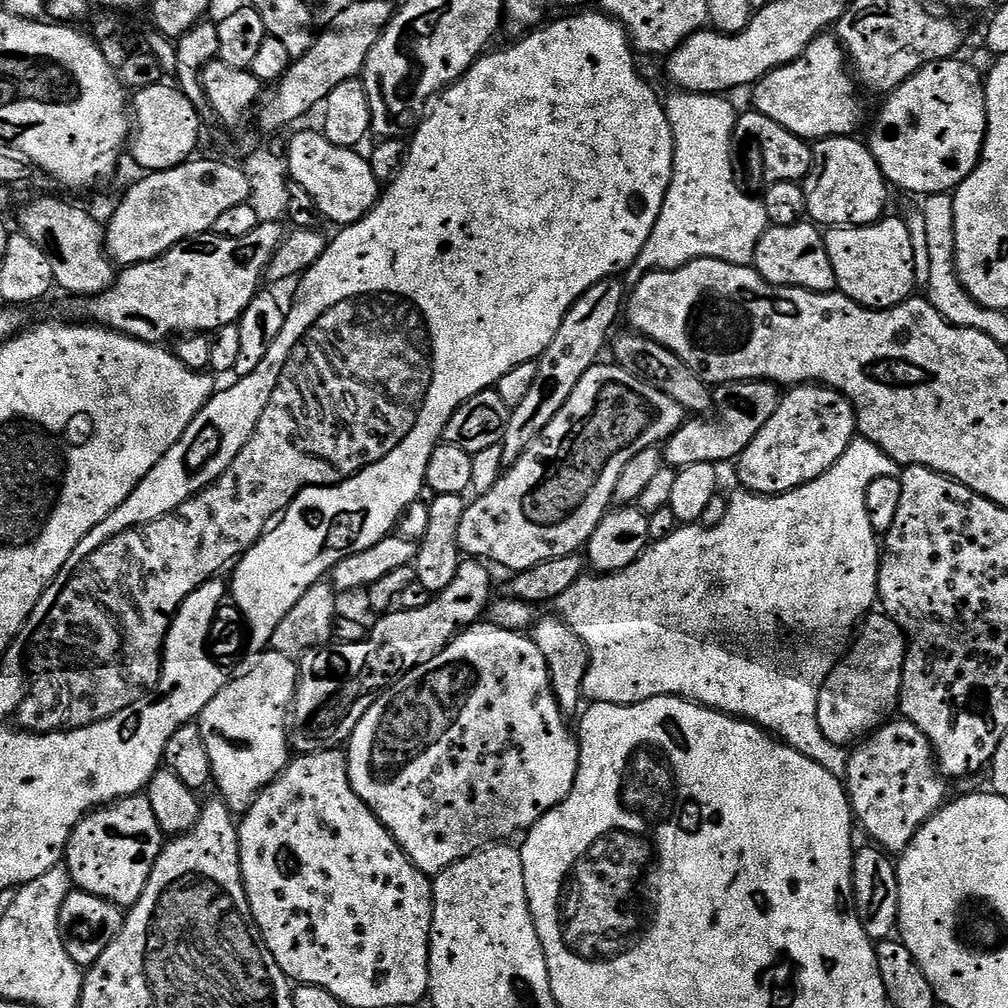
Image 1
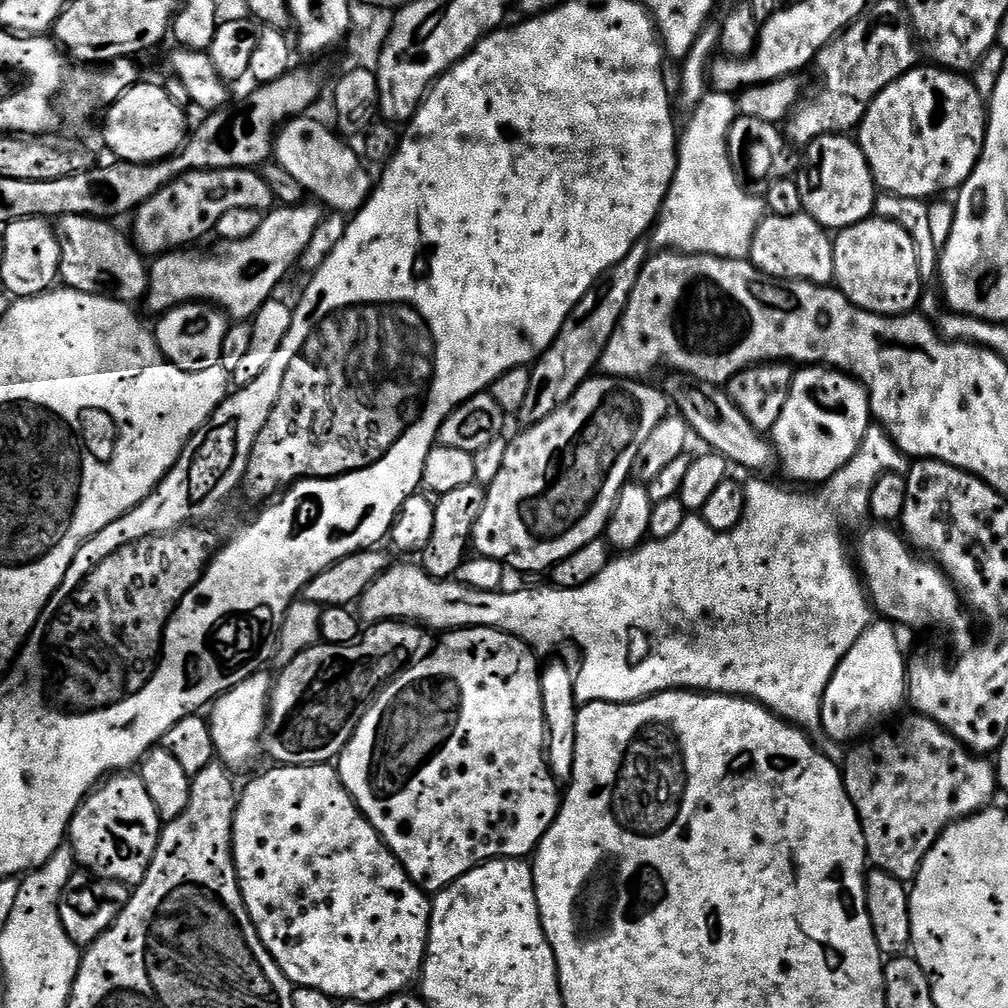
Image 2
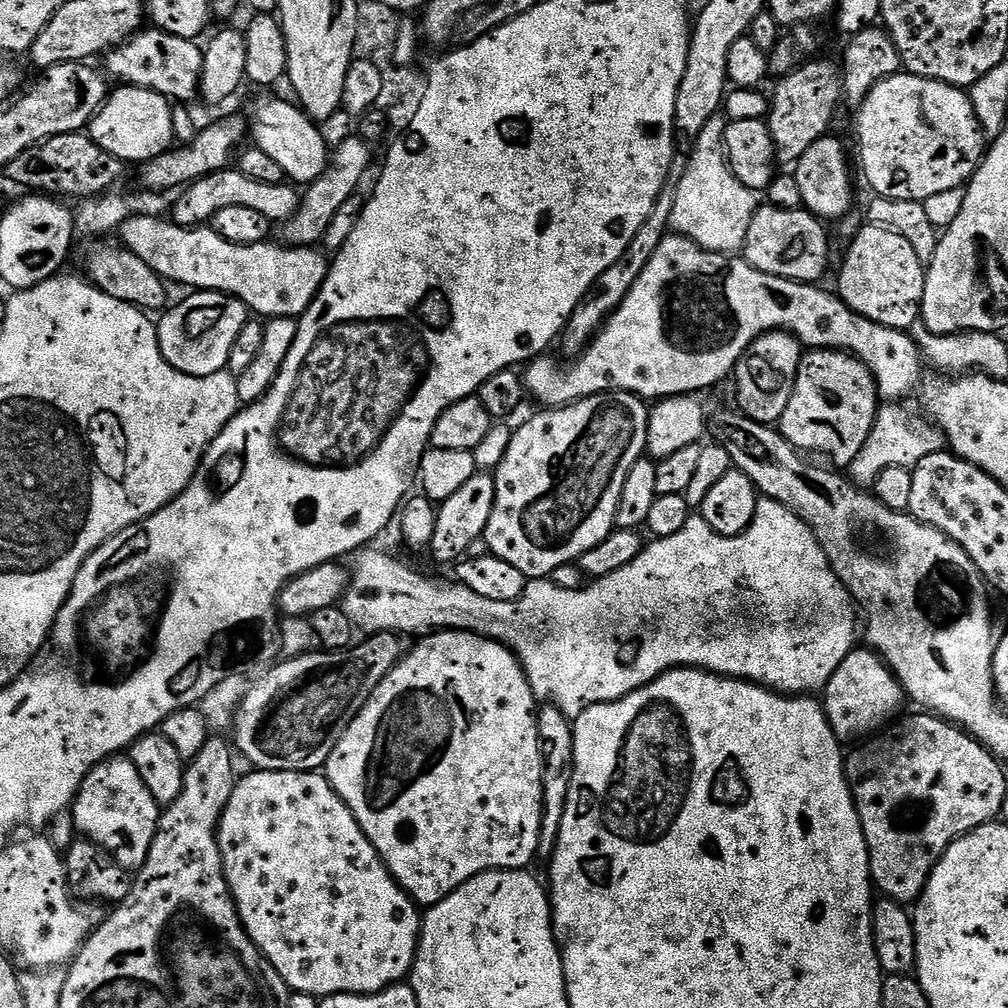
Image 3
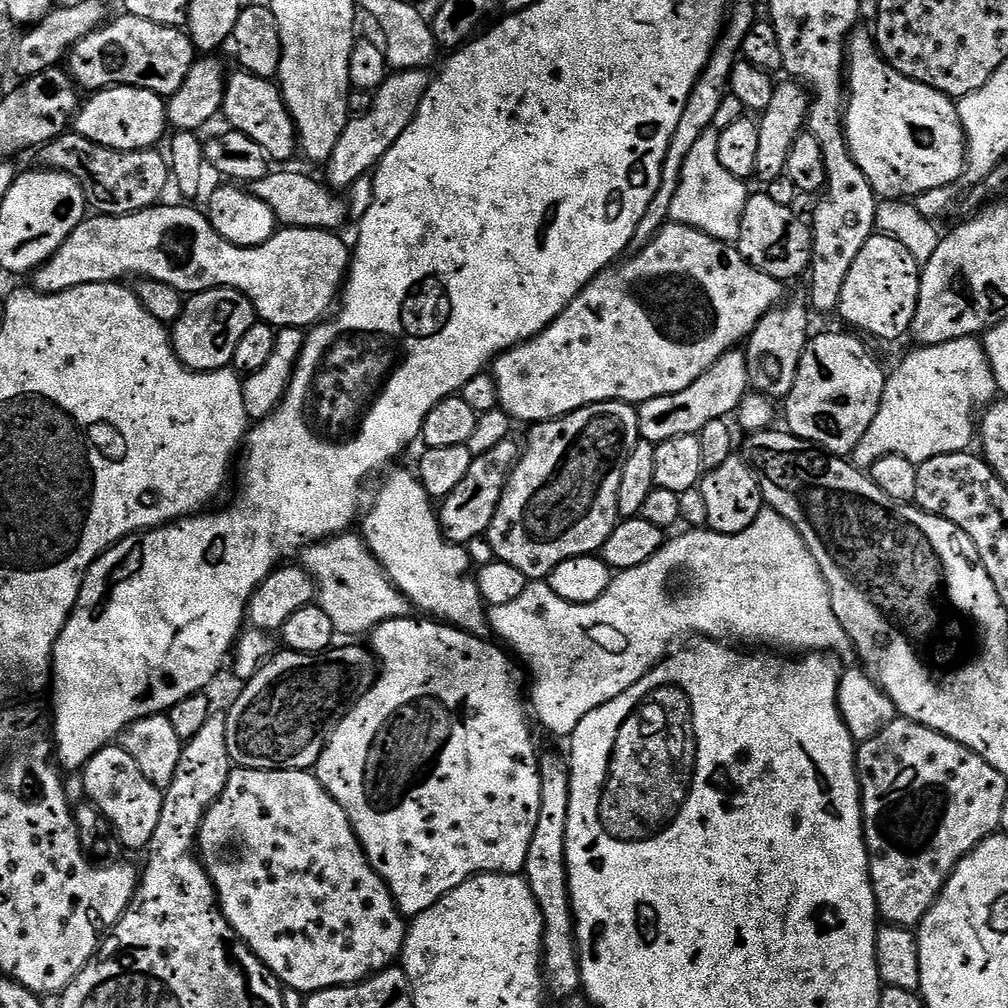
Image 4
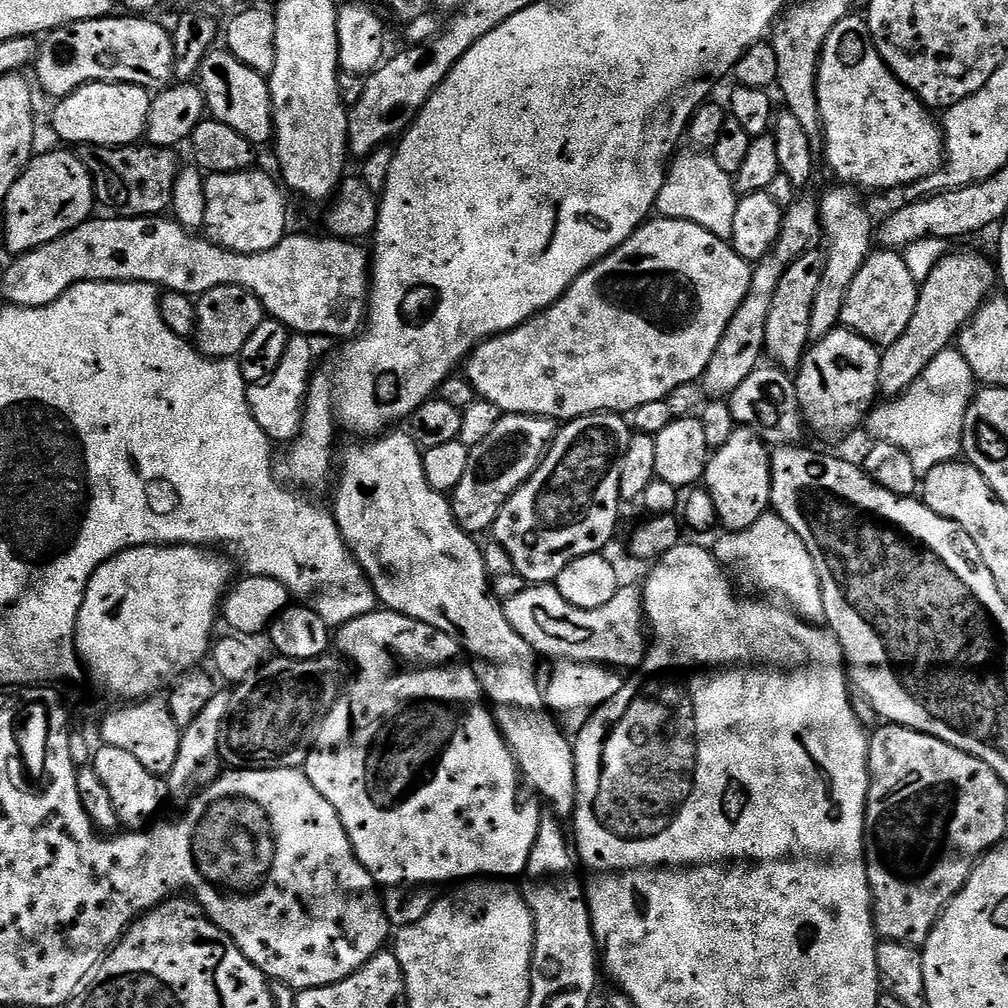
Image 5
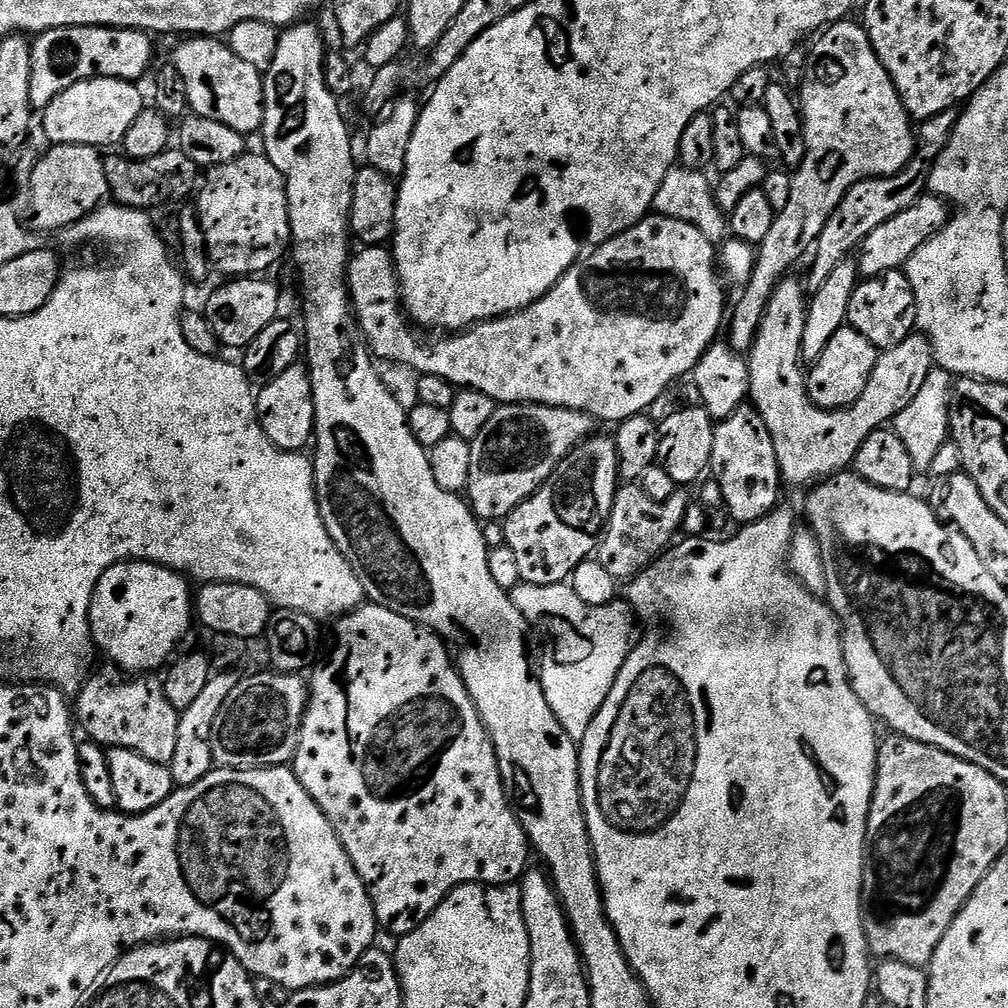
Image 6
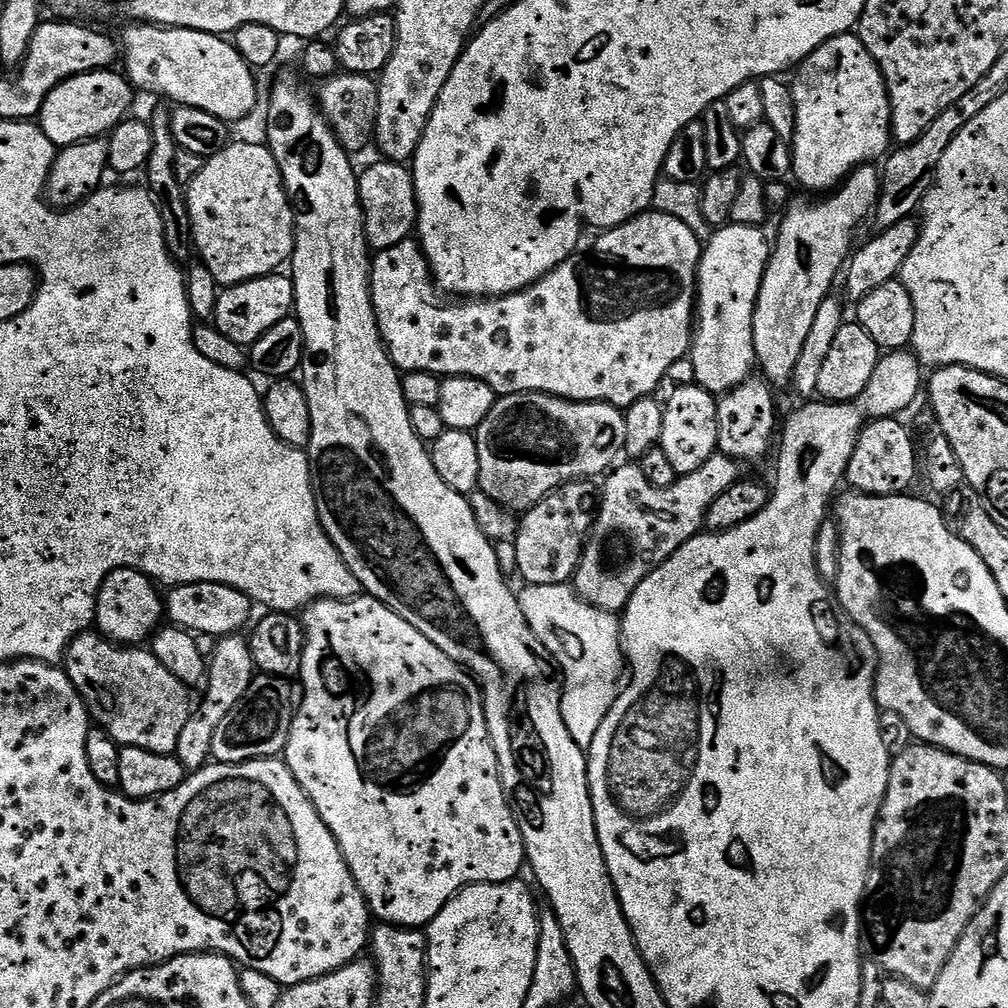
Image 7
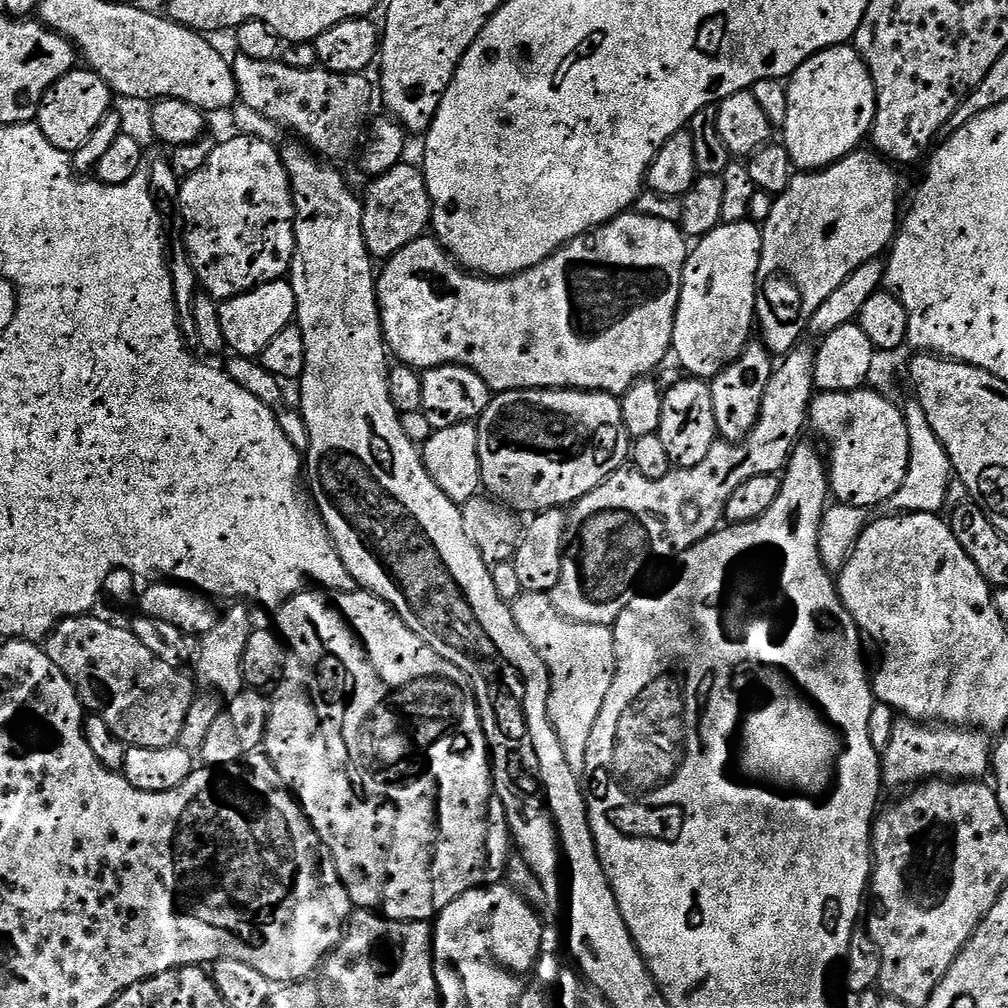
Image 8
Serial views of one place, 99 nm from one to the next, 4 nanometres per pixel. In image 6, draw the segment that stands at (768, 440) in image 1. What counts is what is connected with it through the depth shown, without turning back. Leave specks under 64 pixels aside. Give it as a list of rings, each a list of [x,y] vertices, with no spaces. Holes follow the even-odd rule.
[[[847,326],[840,328],[838,334],[830,338],[826,350],[822,350],[822,354],[807,369],[809,398],[820,408],[849,408],[858,402],[858,398],[862,398],[862,390],[866,390],[866,382],[874,370],[877,355],[877,348],[862,338],[862,334]]]

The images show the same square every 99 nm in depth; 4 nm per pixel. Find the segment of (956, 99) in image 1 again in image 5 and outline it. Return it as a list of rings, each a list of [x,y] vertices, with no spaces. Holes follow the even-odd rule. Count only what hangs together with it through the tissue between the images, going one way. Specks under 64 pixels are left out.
[[[849,14],[834,26],[834,30],[830,30],[830,38],[826,38],[820,51],[816,89],[824,127],[822,159],[840,179],[837,181],[861,189],[896,188],[899,184],[900,188],[926,179],[941,167],[945,159],[945,134],[941,125],[924,103],[888,69],[874,46],[868,21],[863,15]]]

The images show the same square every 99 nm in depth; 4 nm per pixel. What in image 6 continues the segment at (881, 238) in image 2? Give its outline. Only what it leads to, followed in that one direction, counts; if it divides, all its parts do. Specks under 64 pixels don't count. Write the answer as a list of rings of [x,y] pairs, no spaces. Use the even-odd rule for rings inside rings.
[[[897,270],[861,279],[850,298],[847,327],[862,334],[862,338],[870,341],[877,350],[898,346],[898,342],[913,335],[918,328],[916,299],[908,275],[903,270]]]

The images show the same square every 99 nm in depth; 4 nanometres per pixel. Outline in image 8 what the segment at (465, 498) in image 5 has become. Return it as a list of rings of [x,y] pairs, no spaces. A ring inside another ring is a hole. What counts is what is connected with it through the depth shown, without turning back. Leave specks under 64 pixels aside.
[[[527,388],[517,392],[502,392],[493,395],[490,406],[480,416],[476,424],[478,430],[478,462],[480,463],[480,483],[483,491],[508,505],[517,514],[539,514],[551,508],[567,509],[576,501],[590,494],[608,476],[613,476],[619,468],[625,467],[632,450],[632,440],[624,421],[624,406],[617,397],[608,392],[586,392],[575,388]]]

